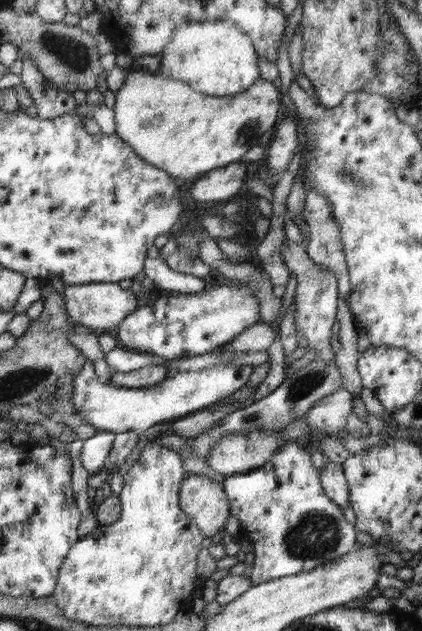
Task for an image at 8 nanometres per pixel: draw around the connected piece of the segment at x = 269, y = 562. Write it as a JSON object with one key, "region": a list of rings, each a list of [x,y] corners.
{"region":[[[296,442],[287,443],[266,466],[225,478],[221,485],[234,507],[235,529],[244,533],[255,549],[250,575],[253,584],[305,573],[356,551],[355,527],[343,519],[339,504],[329,501],[321,483],[309,451]]]}

